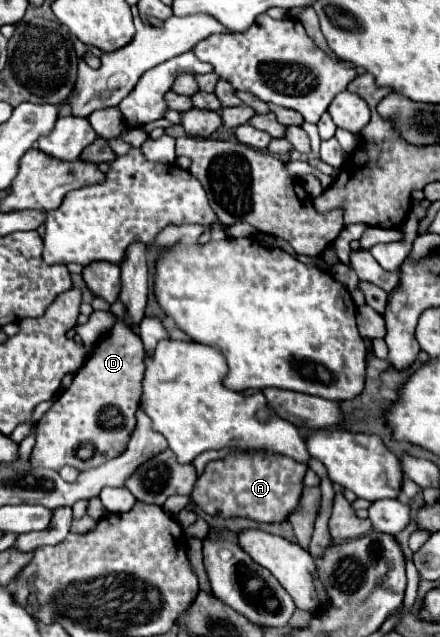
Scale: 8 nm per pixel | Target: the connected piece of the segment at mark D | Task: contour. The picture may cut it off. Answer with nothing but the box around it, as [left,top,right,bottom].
[31,320,145,470]

